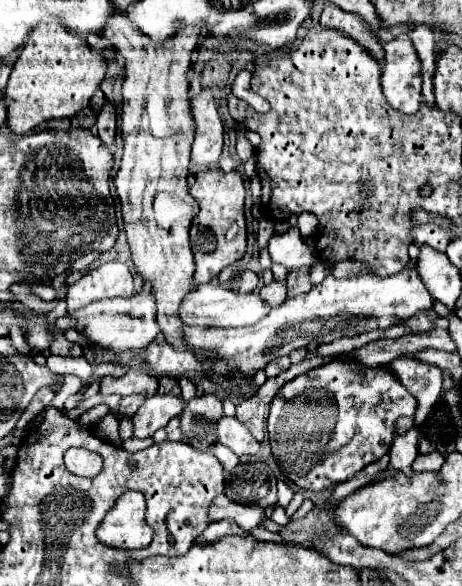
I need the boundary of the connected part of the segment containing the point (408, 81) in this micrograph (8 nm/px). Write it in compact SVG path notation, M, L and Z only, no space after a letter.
M407 35L385 43L381 87L391 107L401 113L415 113L423 101L421 61Z

